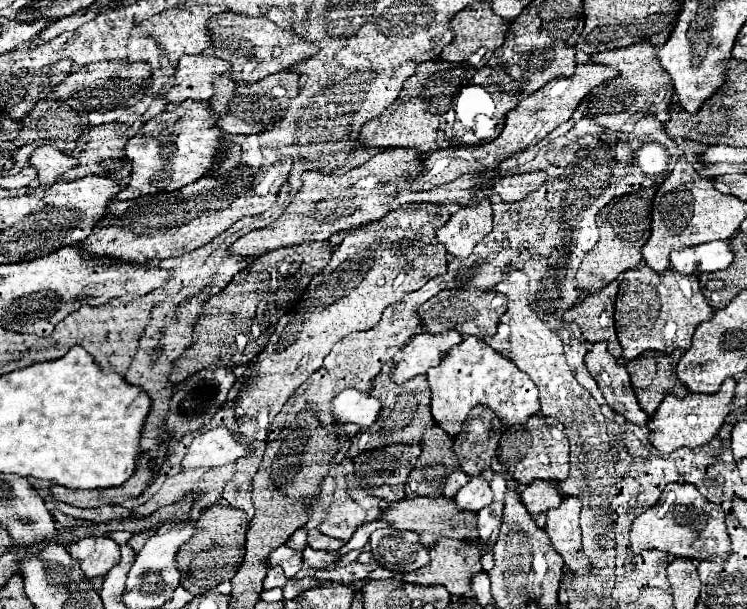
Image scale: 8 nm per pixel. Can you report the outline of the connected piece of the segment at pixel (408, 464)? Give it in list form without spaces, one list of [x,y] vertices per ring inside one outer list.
[[[391,444],[391,446],[385,446],[385,448],[363,452],[353,460],[357,482],[367,494],[383,498],[387,502],[403,500],[405,498],[405,480],[407,480],[409,472],[415,468],[419,454],[421,454],[419,444]]]

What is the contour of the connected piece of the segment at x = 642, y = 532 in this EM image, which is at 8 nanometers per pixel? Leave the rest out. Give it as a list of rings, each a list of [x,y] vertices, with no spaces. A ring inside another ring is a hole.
[[[669,484],[661,496],[661,504],[637,516],[631,528],[631,548],[635,552],[663,550],[673,556],[711,560],[717,564],[725,562],[731,556],[731,544],[725,528],[723,510],[707,502],[691,484]]]

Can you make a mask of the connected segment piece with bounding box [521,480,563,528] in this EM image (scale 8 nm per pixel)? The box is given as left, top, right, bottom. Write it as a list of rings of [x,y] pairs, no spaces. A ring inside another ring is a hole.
[[[535,480],[533,484],[529,484],[521,492],[521,498],[523,498],[523,504],[527,506],[529,514],[541,528],[545,526],[545,510],[555,508],[563,500],[563,496],[557,492],[557,488],[543,480]]]

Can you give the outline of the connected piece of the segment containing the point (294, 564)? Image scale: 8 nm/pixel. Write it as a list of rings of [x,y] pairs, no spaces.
[[[279,546],[279,548],[275,548],[273,550],[273,554],[269,556],[269,562],[267,562],[267,566],[271,568],[271,566],[283,566],[283,570],[285,570],[285,576],[287,578],[293,578],[301,568],[303,568],[303,562],[301,562],[301,552],[295,552],[295,550],[291,550],[291,548],[287,548],[287,546]]]

